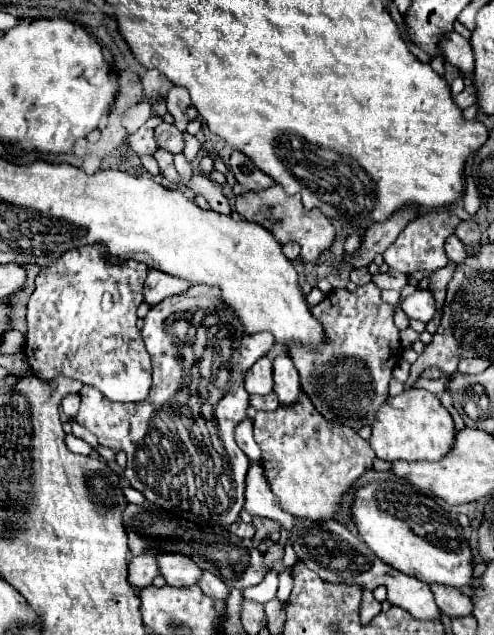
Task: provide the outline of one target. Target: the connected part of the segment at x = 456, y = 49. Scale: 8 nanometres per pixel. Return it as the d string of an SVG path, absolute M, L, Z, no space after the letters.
M451 33L447 35L447 39L441 41L441 47L443 47L443 55L445 59L459 67L463 73L471 73L473 67L475 67L475 55L473 55L473 47L467 39L463 39L461 35L457 33Z

